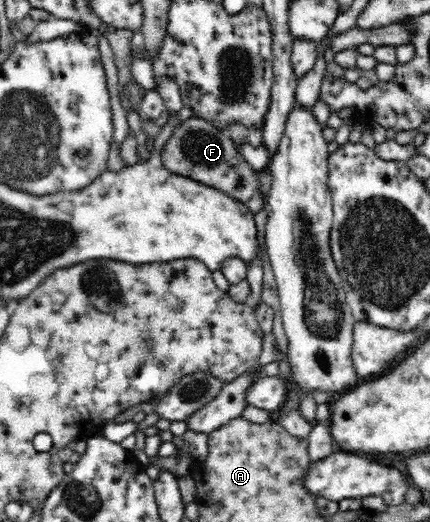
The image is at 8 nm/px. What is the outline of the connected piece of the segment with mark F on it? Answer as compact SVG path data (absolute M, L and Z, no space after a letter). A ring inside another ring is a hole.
M202 118L180 122L163 148L162 162L170 172L212 187L238 203L246 204L257 193L255 171L239 153L230 135Z

